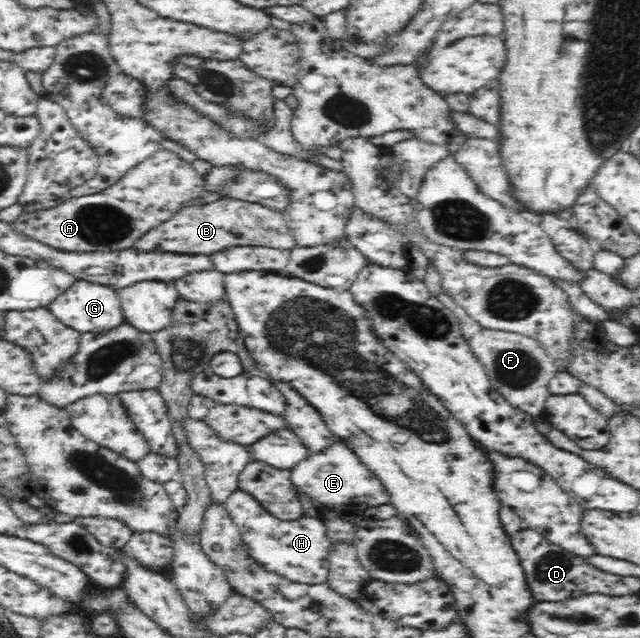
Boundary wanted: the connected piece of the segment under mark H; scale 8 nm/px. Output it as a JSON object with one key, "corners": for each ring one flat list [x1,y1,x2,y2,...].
{"corners":[[238,488,223,505,233,523,240,529,248,555,260,566,300,583,316,584,327,580,332,542,328,539,326,525,320,518,304,516,293,521,280,520,270,514,254,496]]}

